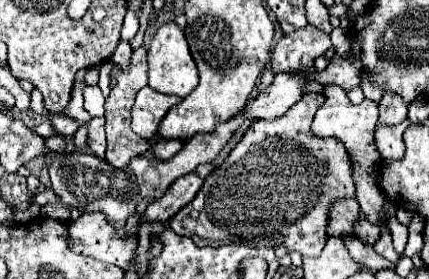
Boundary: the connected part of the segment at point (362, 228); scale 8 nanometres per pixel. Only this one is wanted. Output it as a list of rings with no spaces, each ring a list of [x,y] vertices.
[[[359,216],[359,220],[355,222],[355,234],[359,236],[359,238],[363,238],[363,242],[367,242],[367,244],[375,244],[375,240],[379,238],[379,232],[381,232],[381,228],[379,226],[375,226],[375,224],[371,224],[365,216]]]

